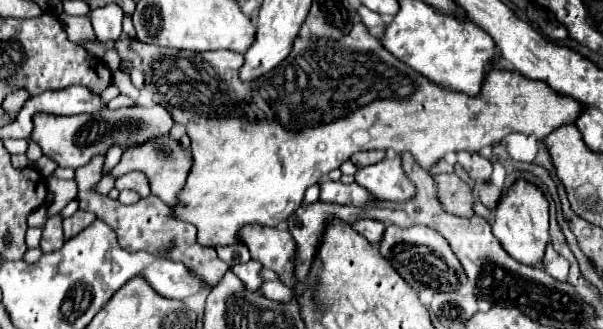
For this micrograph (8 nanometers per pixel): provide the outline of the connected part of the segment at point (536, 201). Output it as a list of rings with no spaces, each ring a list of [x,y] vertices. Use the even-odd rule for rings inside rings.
[[[518,178],[510,188],[504,190],[500,202],[494,210],[494,226],[492,232],[500,240],[502,248],[518,262],[536,266],[542,262],[544,248],[548,244],[548,200],[542,190],[530,184],[524,178]]]

